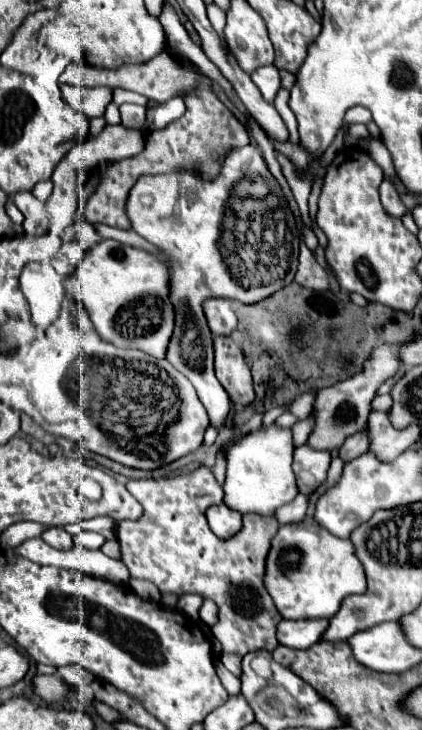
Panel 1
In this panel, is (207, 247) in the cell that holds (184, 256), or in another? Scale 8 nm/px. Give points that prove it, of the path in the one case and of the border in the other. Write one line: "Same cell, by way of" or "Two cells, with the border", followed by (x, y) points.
Same cell, by way of (194, 247), (205, 249)

